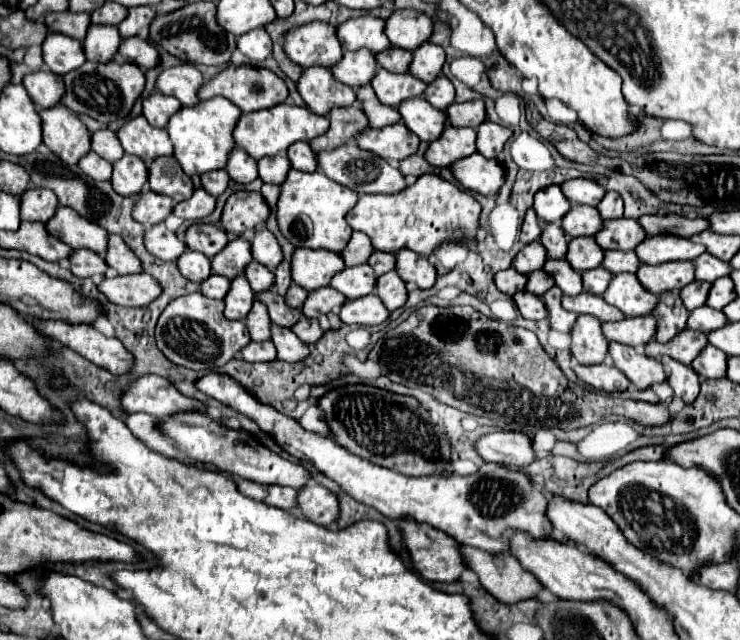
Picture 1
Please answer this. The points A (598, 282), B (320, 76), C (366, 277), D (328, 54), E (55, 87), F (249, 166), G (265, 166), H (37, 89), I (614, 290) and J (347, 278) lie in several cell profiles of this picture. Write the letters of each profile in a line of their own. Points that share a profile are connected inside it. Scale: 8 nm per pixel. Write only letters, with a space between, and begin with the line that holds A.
A
B
C J
D
E H
F
G
I

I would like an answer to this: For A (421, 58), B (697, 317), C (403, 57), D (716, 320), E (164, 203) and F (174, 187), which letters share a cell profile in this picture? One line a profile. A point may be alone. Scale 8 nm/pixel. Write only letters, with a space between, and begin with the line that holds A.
A
B D
C
E
F

